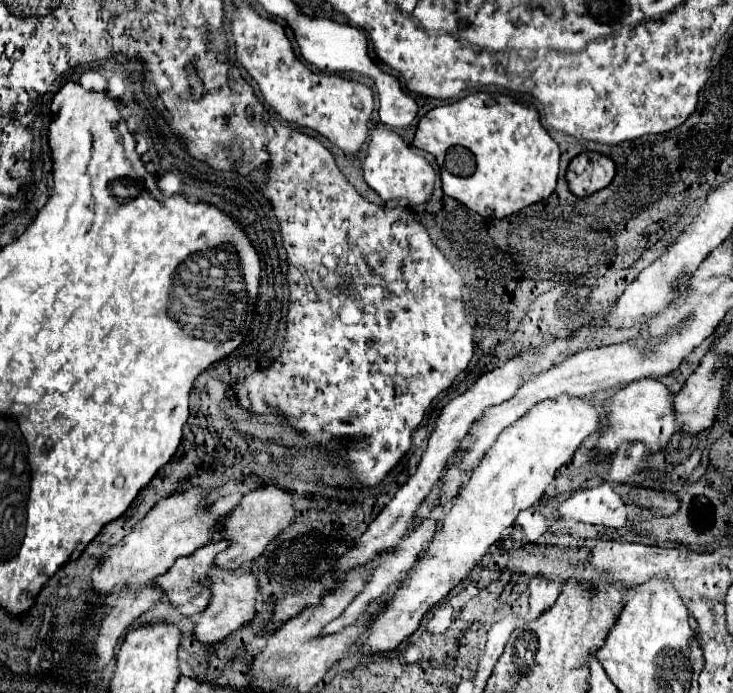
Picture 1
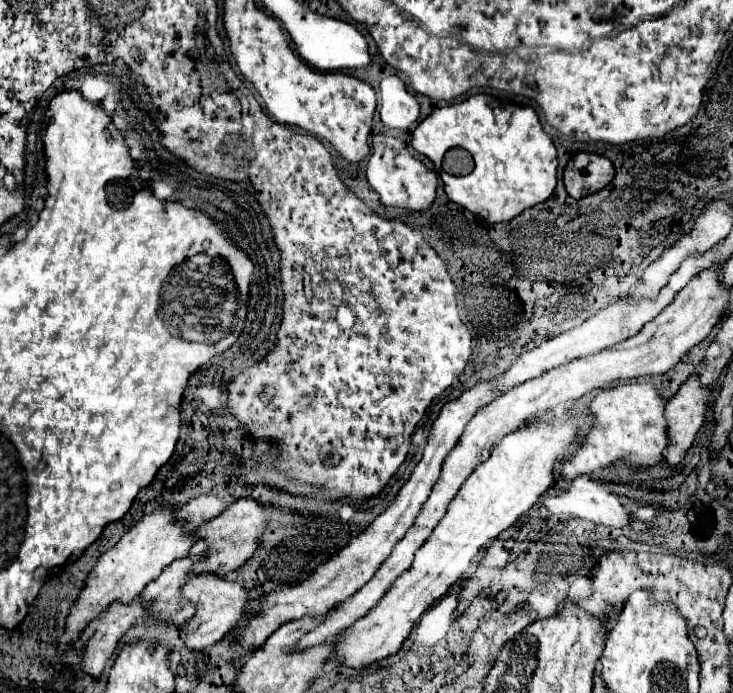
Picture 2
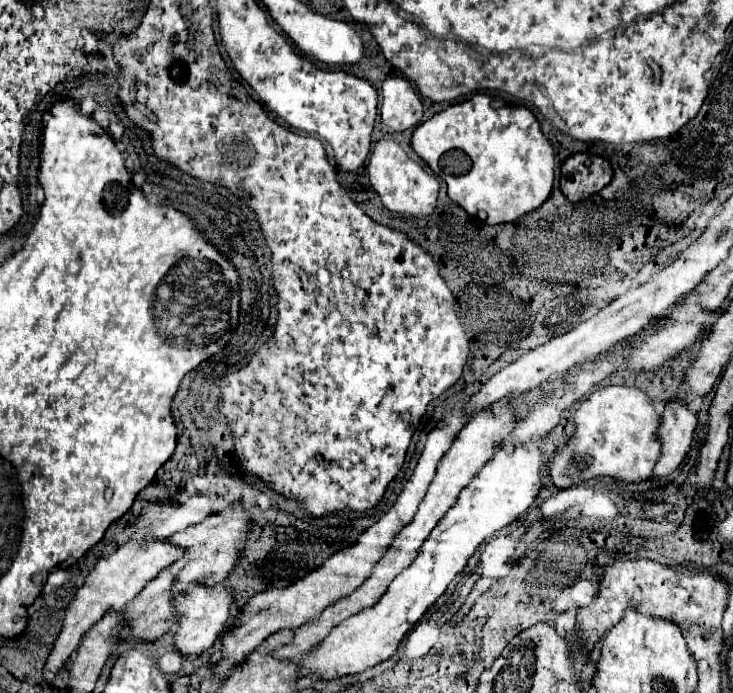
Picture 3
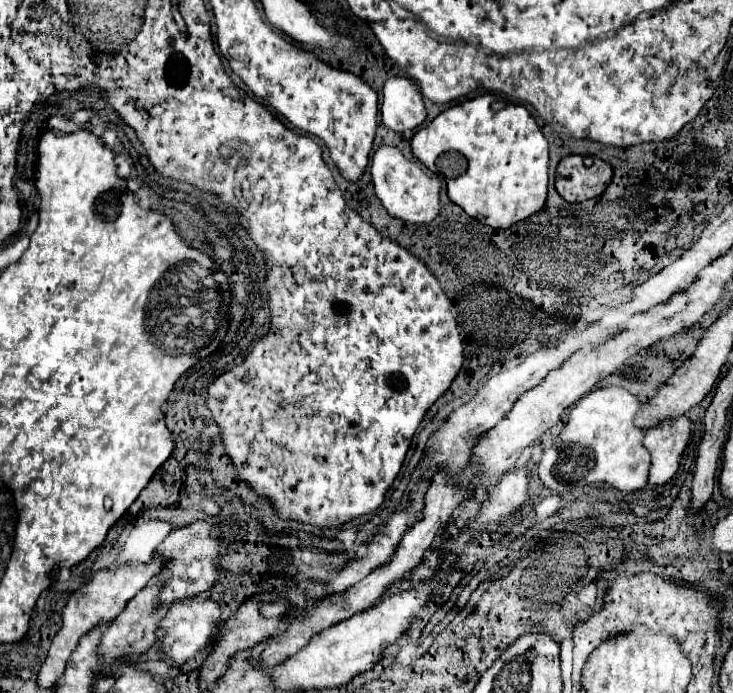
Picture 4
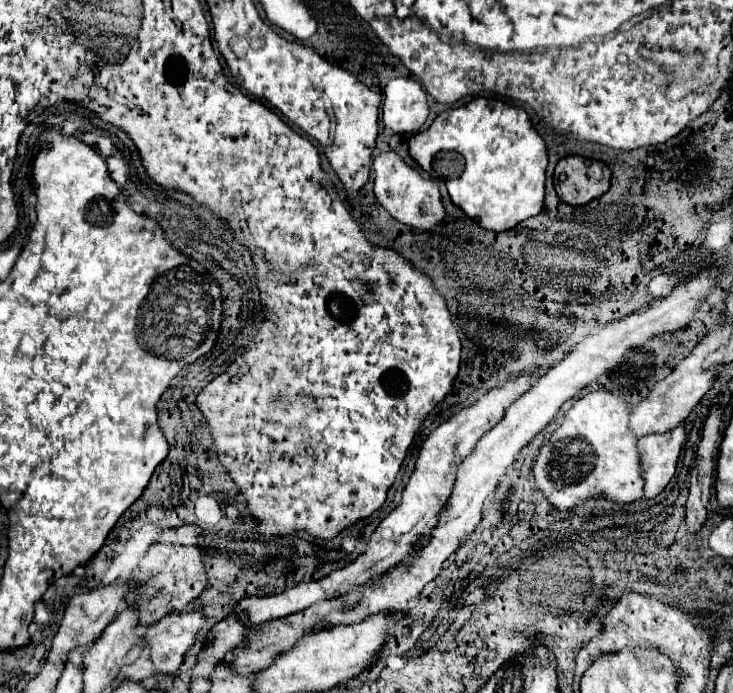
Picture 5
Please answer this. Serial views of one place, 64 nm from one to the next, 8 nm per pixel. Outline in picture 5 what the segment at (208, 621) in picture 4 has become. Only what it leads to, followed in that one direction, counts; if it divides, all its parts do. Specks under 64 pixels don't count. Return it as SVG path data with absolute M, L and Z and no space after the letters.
M174 612L158 624L148 626L142 638L150 648L150 660L154 662L156 674L174 674L180 668L184 652L196 642L196 634L204 622L206 618L200 612Z

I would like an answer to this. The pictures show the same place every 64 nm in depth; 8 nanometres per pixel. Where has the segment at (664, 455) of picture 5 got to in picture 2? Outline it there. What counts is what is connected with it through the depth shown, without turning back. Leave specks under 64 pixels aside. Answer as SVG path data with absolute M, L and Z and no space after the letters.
M692 374L676 396L666 404L664 416L668 418L668 448L664 456L666 466L678 466L686 450L692 446L698 428L704 424L710 388L702 388L696 374Z

